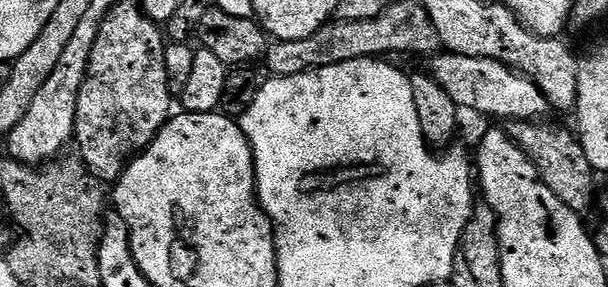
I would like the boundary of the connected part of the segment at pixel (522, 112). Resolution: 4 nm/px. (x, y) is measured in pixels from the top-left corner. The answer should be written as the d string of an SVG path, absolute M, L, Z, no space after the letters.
M441 51L431 58L430 72L435 81L446 87L446 95L454 99L461 110L473 109L488 117L504 117L508 121L530 121L545 116L550 106L544 92L529 77L517 73L509 65L485 57L467 57Z

